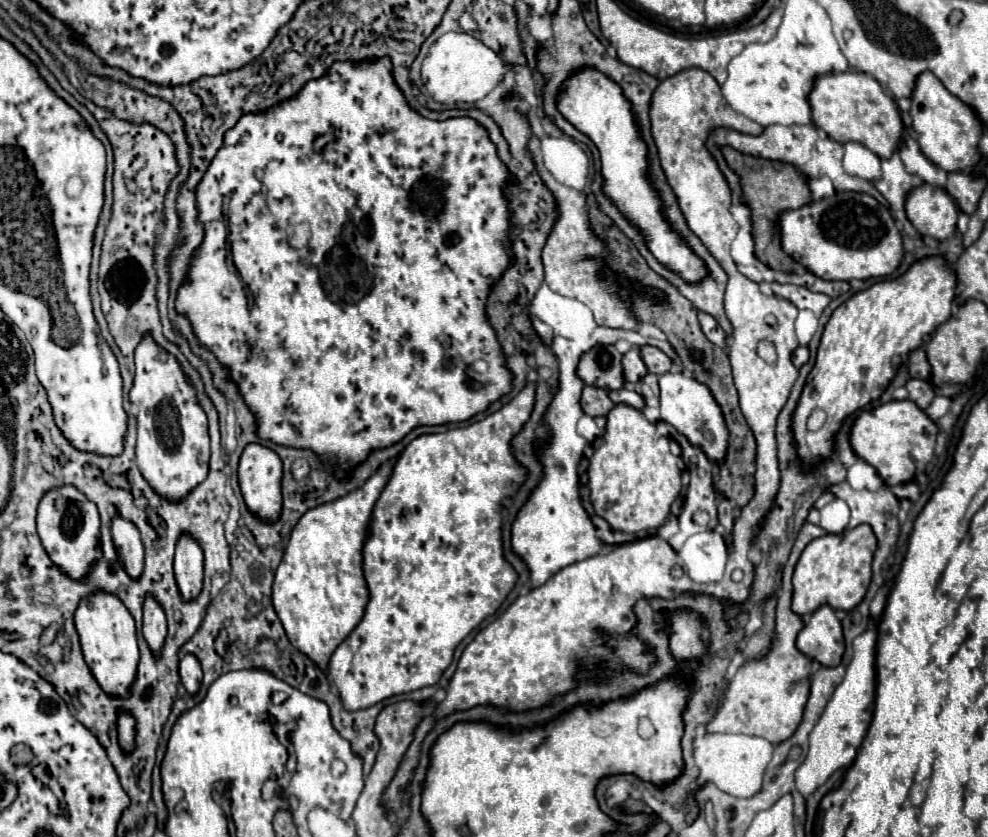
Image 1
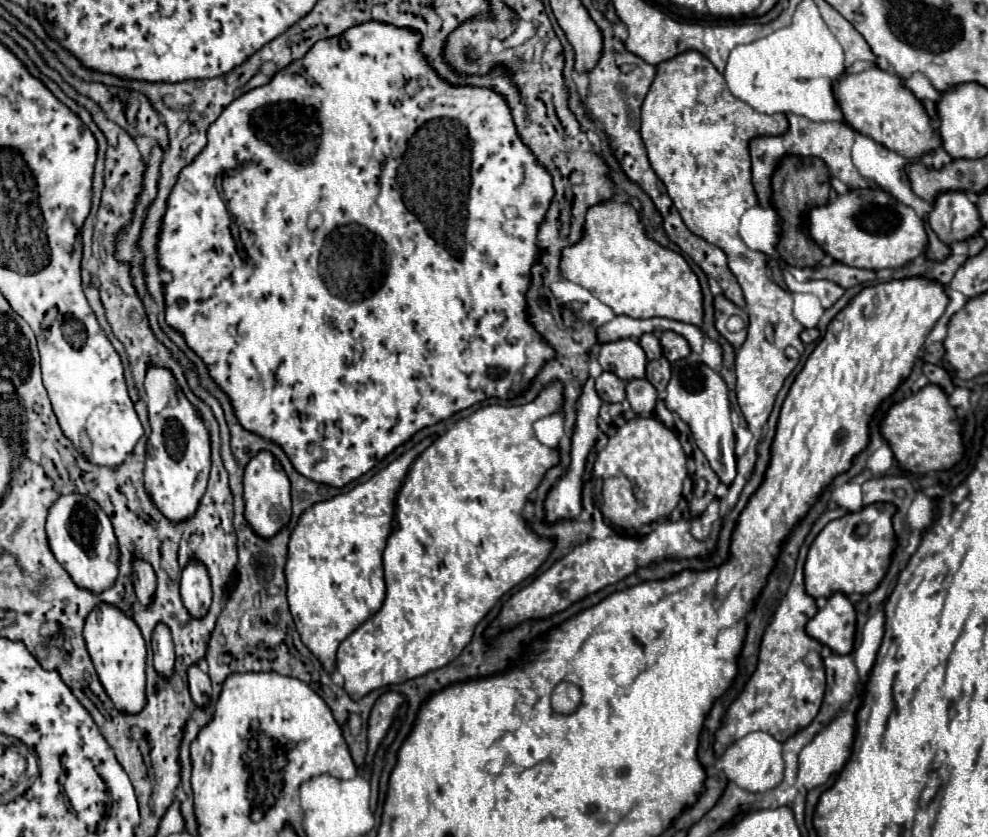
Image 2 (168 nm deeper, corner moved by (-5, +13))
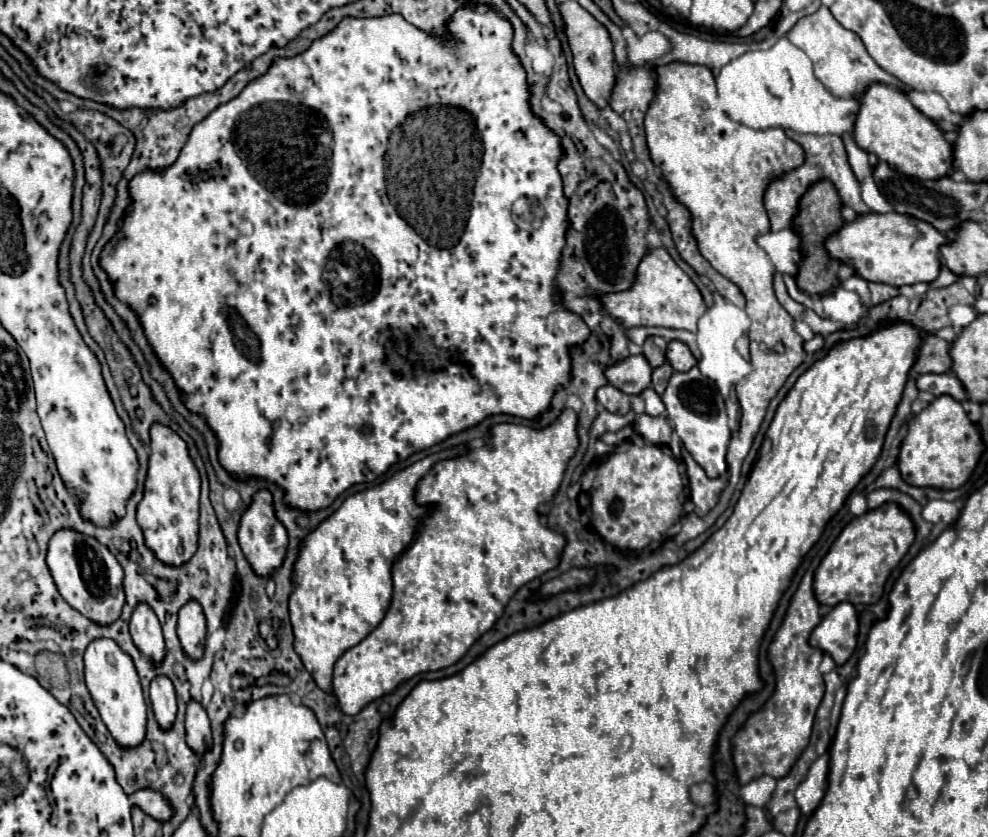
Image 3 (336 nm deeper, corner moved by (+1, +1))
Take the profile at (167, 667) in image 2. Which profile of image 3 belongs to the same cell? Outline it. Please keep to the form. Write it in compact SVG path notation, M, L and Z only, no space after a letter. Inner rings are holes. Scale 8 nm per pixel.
M156 677L150 685L150 701L158 725L168 731L176 719L176 691L170 679Z

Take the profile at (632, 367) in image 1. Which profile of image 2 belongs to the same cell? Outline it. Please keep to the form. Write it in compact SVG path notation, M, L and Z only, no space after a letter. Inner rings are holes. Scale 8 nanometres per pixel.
M646 333L640 337L640 347L644 349L646 353L646 359L652 361L652 359L660 359L662 357L662 347L660 347L660 339L656 333Z

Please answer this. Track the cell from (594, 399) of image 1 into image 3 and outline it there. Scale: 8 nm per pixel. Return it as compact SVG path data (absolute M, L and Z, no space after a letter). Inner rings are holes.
M604 385L600 387L600 391L596 393L598 403L608 409L610 413L618 413L618 415L626 415L630 411L630 397L626 393L622 393L620 389L616 389L614 385Z

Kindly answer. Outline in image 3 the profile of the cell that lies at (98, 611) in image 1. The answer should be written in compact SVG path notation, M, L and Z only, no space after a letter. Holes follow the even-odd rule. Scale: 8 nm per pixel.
M96 639L86 649L84 665L88 691L114 741L122 749L138 747L146 737L146 701L132 659L124 655L124 651L120 651L120 647L112 643L112 639Z

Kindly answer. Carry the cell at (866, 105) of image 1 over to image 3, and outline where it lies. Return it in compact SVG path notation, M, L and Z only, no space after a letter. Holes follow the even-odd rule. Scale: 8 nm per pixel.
M882 83L870 85L860 99L854 141L864 151L886 161L892 169L910 177L942 179L954 171L954 147L946 141L944 131L922 115L902 91Z

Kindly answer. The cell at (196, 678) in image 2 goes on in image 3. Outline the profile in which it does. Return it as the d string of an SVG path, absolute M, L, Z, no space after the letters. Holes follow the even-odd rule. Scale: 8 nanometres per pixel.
M192 701L186 709L186 743L196 755L202 755L212 747L208 715L204 707L196 701Z

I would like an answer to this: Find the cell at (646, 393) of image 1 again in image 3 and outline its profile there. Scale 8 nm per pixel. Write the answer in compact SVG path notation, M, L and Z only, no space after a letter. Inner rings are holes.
M664 363L664 365L660 365L660 367L654 369L654 373L652 373L652 389L654 389L658 395L664 393L664 389L666 389L668 379L670 379L672 373L674 373L674 369L672 369L670 363Z

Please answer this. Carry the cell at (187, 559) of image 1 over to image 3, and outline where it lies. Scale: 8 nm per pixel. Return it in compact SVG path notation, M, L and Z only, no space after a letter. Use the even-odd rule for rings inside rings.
M186 603L178 613L178 637L190 659L202 659L206 641L206 619L198 603Z

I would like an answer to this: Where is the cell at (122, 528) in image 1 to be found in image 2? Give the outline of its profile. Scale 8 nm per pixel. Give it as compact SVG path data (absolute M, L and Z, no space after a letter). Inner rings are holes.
M134 559L132 561L132 577L134 577L134 589L138 595L138 601L142 605L150 603L150 599L154 595L154 587L156 587L156 575L154 575L152 565L144 559Z

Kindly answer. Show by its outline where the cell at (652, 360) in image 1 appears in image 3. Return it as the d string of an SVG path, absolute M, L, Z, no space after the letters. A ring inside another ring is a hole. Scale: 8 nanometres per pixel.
M670 341L666 357L668 357L668 363L674 367L674 371L688 371L698 363L682 341Z

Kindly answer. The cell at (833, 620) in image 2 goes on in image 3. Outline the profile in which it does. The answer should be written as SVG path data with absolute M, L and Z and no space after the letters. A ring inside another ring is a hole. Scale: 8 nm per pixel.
M838 603L822 623L812 631L810 645L832 655L832 659L842 665L850 659L856 649L858 635L858 615L852 603Z

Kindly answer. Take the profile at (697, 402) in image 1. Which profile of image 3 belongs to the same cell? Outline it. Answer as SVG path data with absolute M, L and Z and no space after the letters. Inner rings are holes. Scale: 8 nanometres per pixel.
M692 367L686 373L674 373L670 377L662 401L666 405L666 413L674 425L674 431L678 433L686 451L706 471L706 475L720 477L722 473L726 473L726 451L730 443L730 429L724 399L716 385L710 379L706 379L698 371L698 367Z

